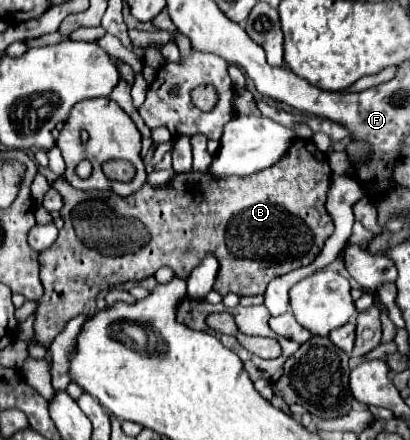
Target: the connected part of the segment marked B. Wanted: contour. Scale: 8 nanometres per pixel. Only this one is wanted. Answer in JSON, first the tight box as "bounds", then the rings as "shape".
{"bounds":[34,139,334,347],"shape":[[[310,139],[294,141],[276,165],[248,177],[212,177],[190,171],[174,175],[162,187],[144,183],[140,191],[128,197],[118,197],[112,191],[74,189],[64,177],[58,177],[52,187],[64,197],[64,207],[60,211],[64,227],[54,245],[40,253],[44,295],[38,301],[38,311],[34,315],[36,341],[48,347],[54,337],[64,331],[70,319],[80,313],[96,313],[96,297],[100,291],[126,281],[144,281],[164,265],[186,279],[206,255],[214,255],[220,263],[214,291],[220,295],[232,291],[240,297],[262,295],[274,277],[312,263],[324,247],[324,241],[332,235],[334,223],[324,207],[330,177],[332,169],[328,157],[318,151]]]}

